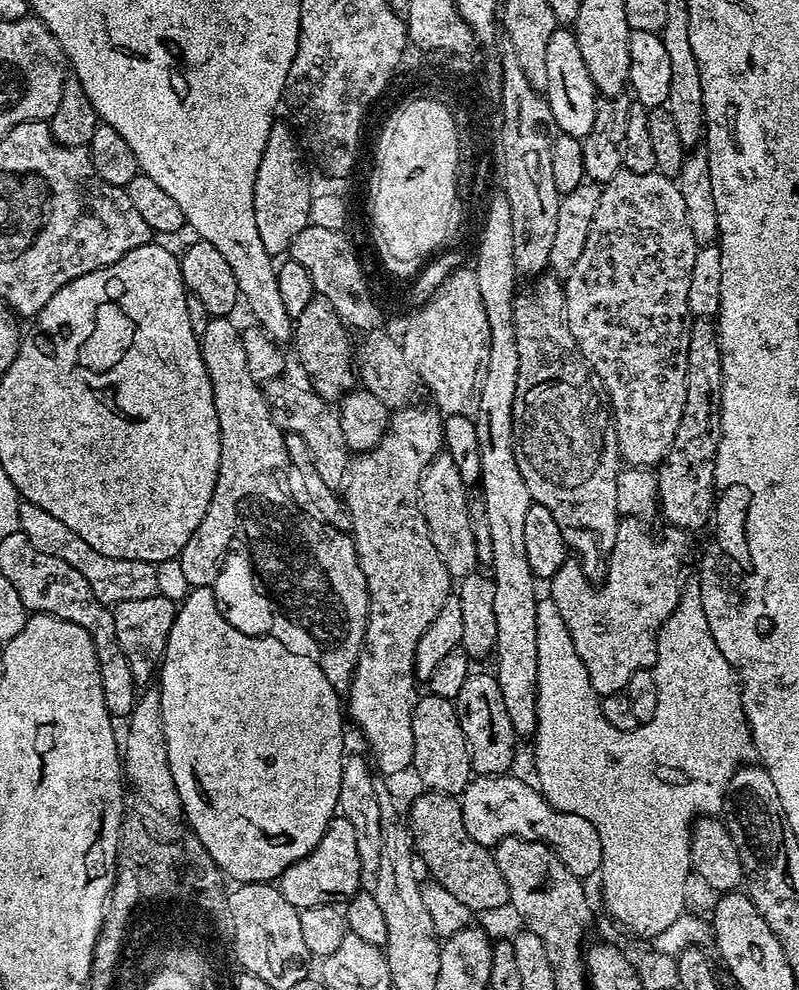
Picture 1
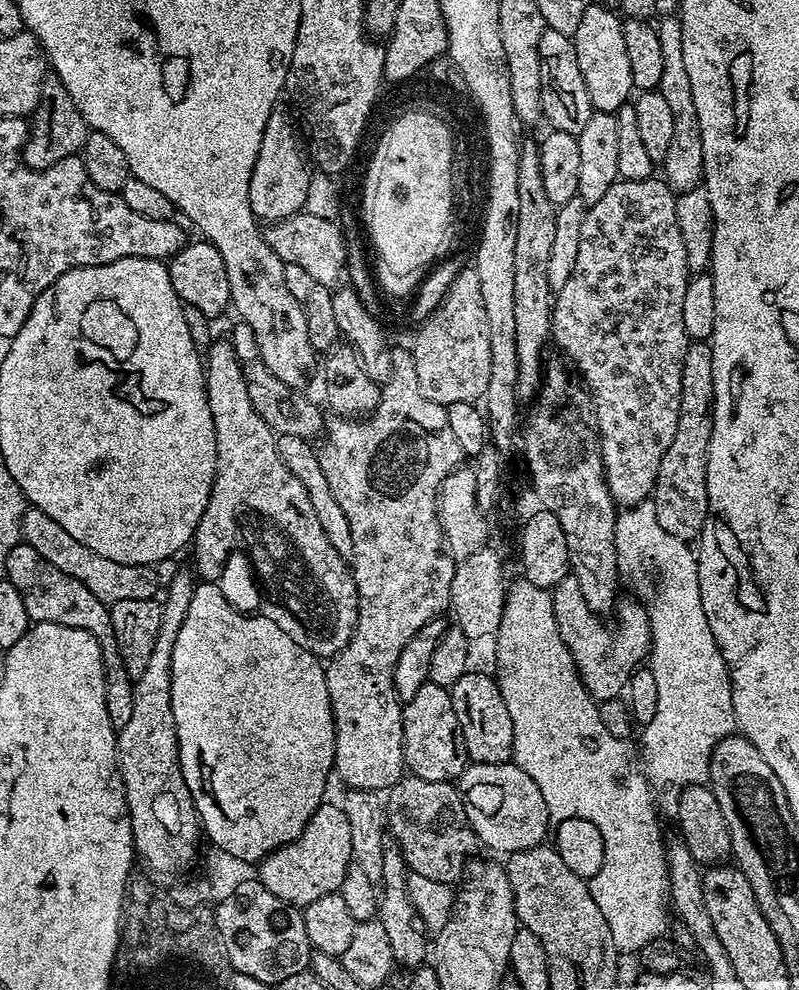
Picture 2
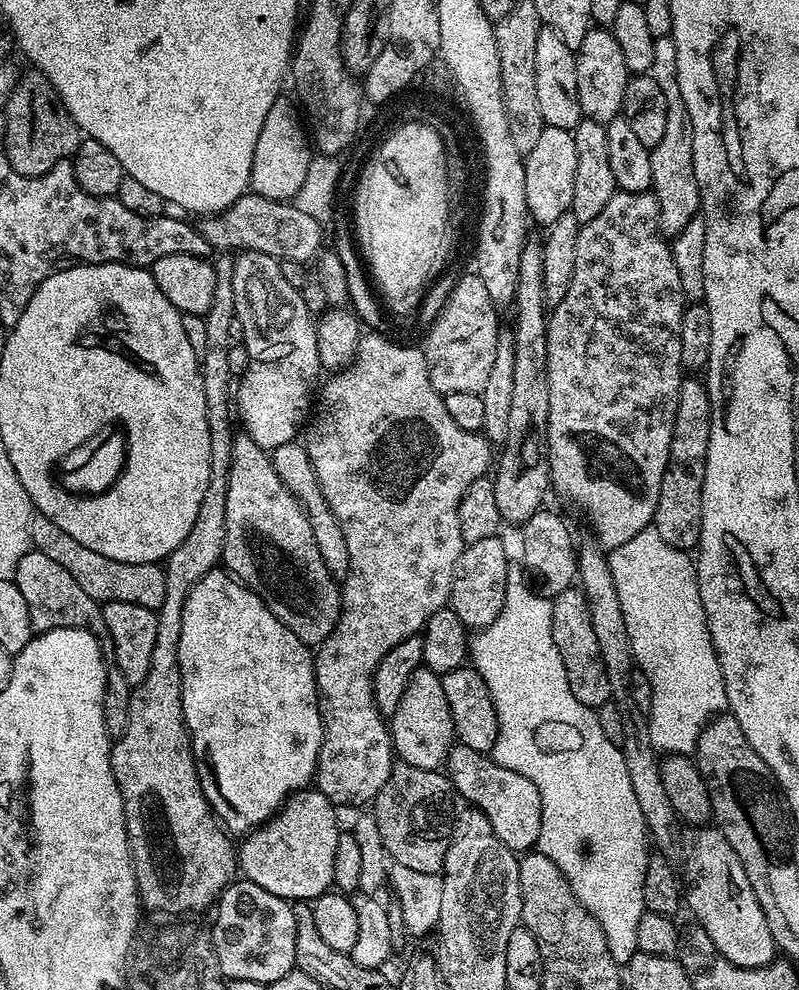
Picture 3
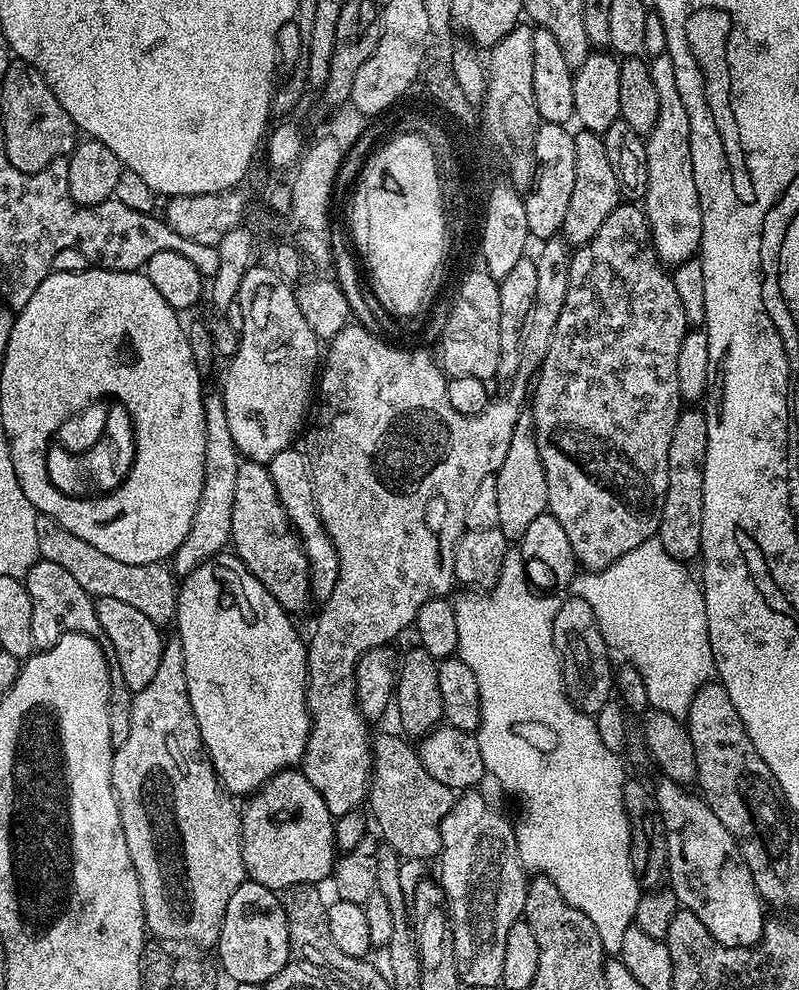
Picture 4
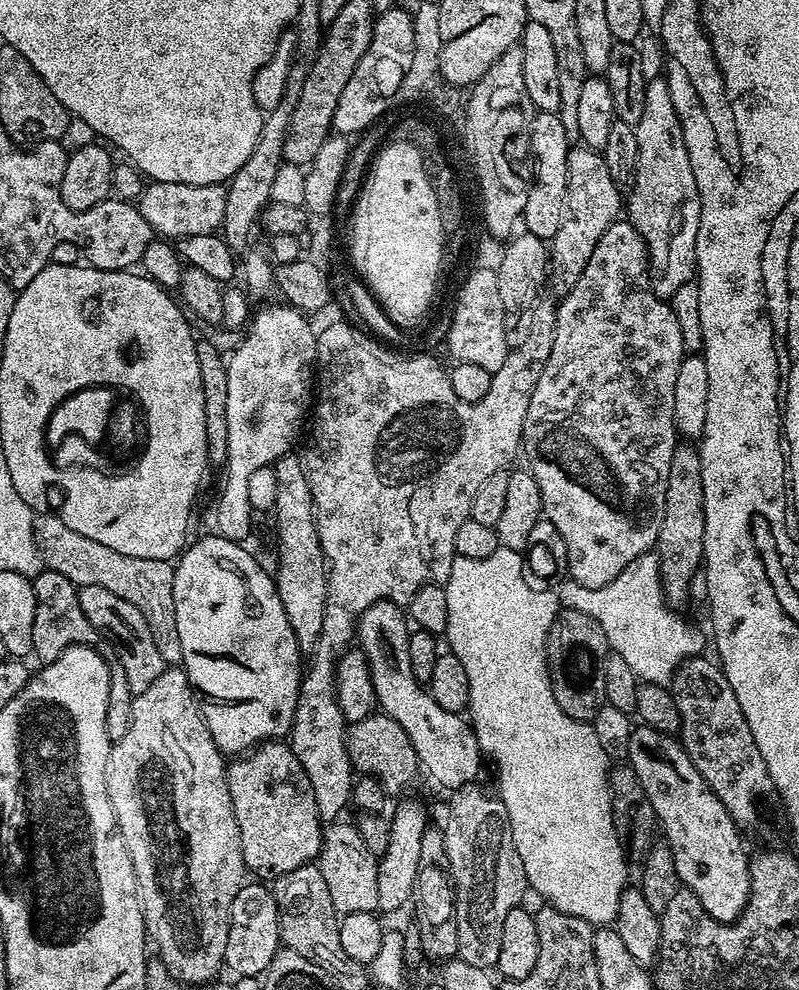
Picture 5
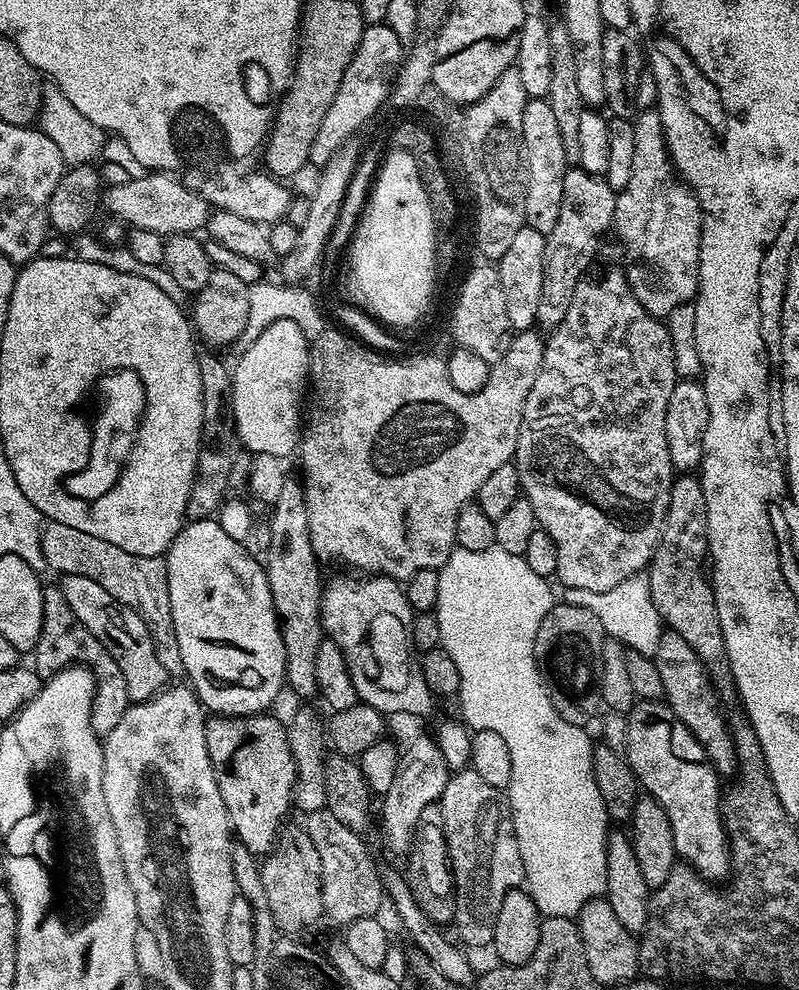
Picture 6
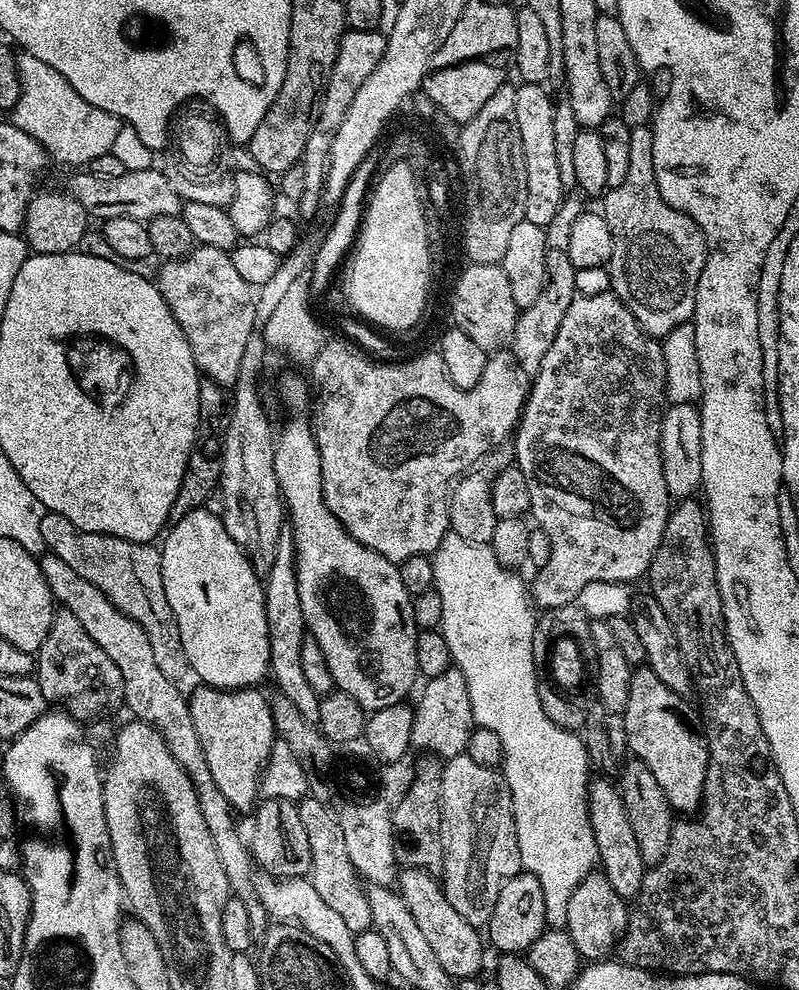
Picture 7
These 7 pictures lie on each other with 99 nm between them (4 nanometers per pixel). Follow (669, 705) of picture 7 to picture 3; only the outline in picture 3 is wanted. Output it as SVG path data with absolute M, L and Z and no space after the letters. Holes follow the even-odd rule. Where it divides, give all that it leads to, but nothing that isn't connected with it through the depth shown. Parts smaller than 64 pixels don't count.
M700 826L686 844L682 880L686 885L686 908L696 915L695 923L710 934L714 946L734 966L761 968L777 959L778 949L770 934L770 926L762 914L762 906L746 878L746 870L734 854L734 846L715 826Z

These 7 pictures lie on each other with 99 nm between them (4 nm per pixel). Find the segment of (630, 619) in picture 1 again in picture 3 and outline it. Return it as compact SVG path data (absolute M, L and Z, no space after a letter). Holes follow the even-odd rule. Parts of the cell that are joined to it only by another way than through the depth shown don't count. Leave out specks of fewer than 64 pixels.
M579 587L562 590L562 594L551 597L552 633L554 646L562 654L562 666L566 666L566 679L570 681L570 691L582 706L599 710L611 701L610 678L606 678L604 663L598 650L598 638L594 638L594 626L590 622L588 600Z

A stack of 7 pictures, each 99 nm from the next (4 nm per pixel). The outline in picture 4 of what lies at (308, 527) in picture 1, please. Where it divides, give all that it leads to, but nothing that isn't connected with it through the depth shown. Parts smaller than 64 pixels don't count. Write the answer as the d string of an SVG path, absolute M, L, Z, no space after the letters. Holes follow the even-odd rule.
M244 460L238 470L230 544L235 555L248 567L250 574L254 574L254 578L258 578L258 582L262 582L262 586L270 590L272 597L289 614L304 612L308 603L313 603L312 579L304 543L292 528L286 510L282 510L278 490L274 490L274 482L270 482L267 467L252 460Z

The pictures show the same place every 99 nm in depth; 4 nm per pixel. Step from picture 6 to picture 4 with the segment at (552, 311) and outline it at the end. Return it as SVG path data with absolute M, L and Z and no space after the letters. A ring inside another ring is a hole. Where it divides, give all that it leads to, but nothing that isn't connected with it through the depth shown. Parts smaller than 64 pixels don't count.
M577 131L574 135L574 191L570 198L570 207L566 209L566 222L562 235L569 245L579 246L590 242L598 234L598 226L606 222L610 210L622 202L622 189L606 158L606 146L603 135L599 132Z

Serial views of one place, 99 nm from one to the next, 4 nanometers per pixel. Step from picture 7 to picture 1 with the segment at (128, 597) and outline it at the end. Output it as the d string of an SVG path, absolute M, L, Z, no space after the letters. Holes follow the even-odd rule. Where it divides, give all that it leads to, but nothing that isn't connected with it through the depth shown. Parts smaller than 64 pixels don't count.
M21 503L18 510L20 519L20 531L34 542L37 550L42 550L42 554L54 554L54 558L62 558L62 562L67 562L90 582L90 590L94 590L94 595L98 597L98 602L109 606L115 606L118 602L135 602L138 598L150 598L158 593L158 574L156 565L141 560L123 560L122 558L106 558L106 554L98 554L94 546L89 546L84 539L78 538L74 530L69 530L58 518L51 514L46 514L42 506Z

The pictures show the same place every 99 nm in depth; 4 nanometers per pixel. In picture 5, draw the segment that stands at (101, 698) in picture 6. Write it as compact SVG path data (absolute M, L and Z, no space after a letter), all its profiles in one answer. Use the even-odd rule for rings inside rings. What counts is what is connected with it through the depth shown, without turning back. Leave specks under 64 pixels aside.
M49 568L40 571L32 580L32 585L34 586L34 602L36 603L32 656L35 659L40 659L39 663L41 665L45 665L54 662L54 658L58 658L67 648L72 648L76 644L95 650L102 658L102 662L106 662L106 666L110 670L110 698L106 706L106 734L109 740L113 742L126 738L126 730L130 730L130 714L132 713L134 693L130 690L130 682L126 682L126 670L122 670L122 662L118 662L116 648L111 642L104 639L101 632L94 630L94 626L90 626L90 618L86 618L85 612L82 611L82 602L78 602L78 594L80 593L78 585L70 582L70 578L66 578L66 574L58 574Z

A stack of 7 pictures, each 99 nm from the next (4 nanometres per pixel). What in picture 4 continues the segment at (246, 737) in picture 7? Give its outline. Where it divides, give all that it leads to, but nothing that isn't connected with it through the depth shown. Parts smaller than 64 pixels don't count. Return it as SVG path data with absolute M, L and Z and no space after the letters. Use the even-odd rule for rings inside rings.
M283 768L274 774L260 788L259 792L247 797L240 817L240 837L242 838L242 858L247 879L258 882L273 890L297 888L300 884L319 885L333 875L334 865L338 859L338 849L334 830L335 819L326 810L326 802L322 802L322 794L310 786L310 778L296 768Z

